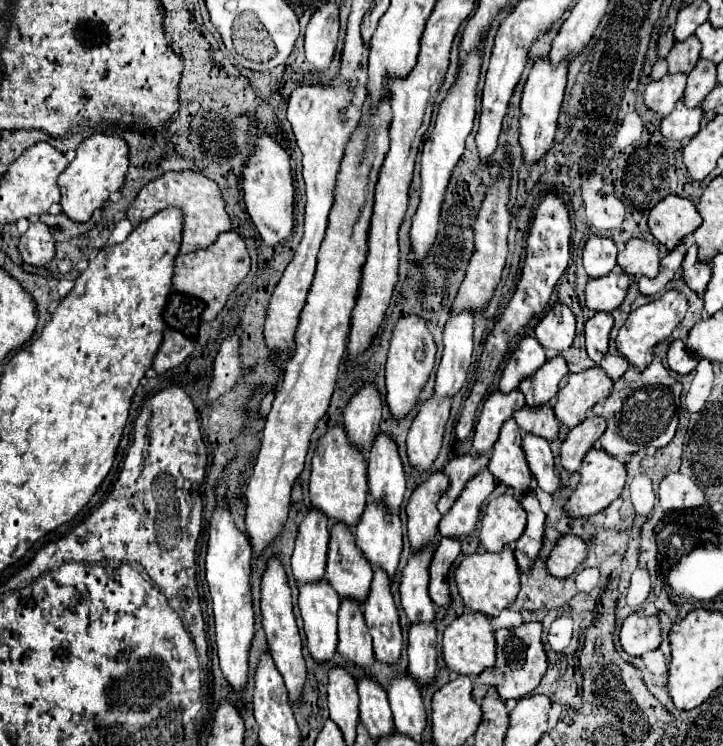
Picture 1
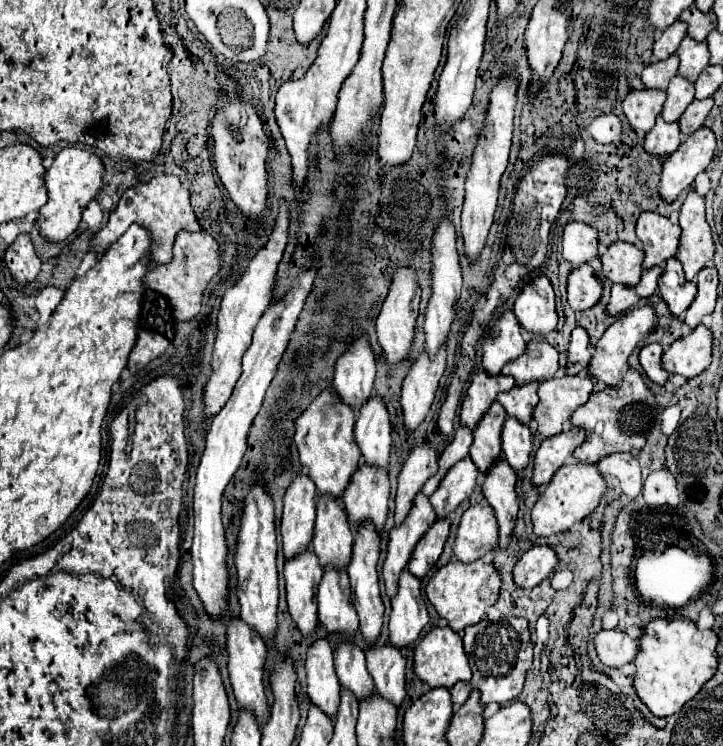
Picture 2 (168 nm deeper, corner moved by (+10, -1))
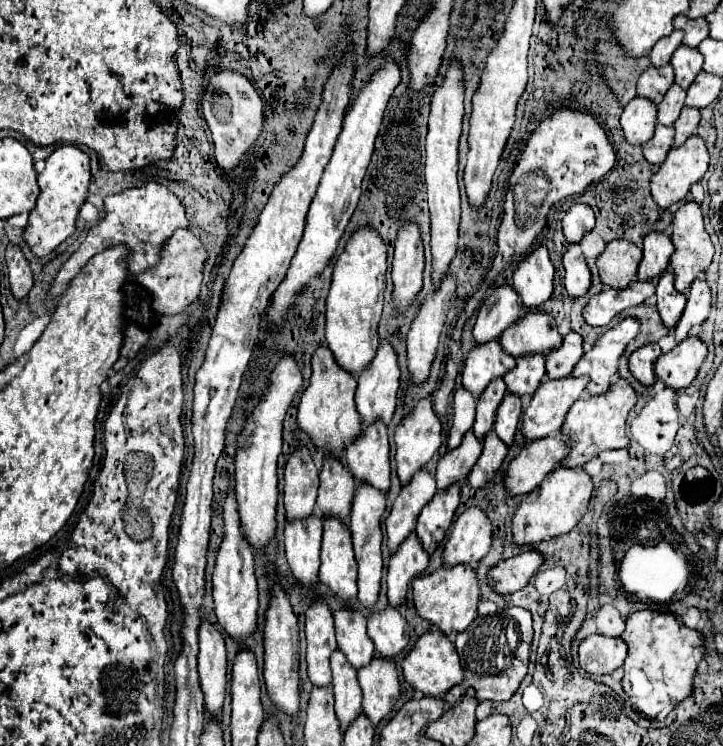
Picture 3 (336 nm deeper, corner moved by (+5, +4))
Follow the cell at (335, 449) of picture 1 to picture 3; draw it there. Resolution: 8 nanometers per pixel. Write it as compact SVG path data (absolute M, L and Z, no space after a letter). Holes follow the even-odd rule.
M325 345L315 349L311 359L311 369L313 373L309 379L309 387L301 395L297 423L303 431L311 435L315 447L323 449L325 453L329 451L331 455L337 455L341 459L345 453L345 445L349 445L355 439L355 435L361 433L361 419L355 409L357 379L335 363L331 349Z

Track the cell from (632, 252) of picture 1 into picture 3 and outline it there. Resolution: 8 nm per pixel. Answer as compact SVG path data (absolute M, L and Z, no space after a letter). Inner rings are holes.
M619 239L607 243L605 251L597 257L599 279L613 289L625 289L637 275L643 251L631 241Z

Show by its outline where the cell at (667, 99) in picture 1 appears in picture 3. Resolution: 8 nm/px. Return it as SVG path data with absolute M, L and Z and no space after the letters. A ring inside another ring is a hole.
M631 99L621 113L621 129L631 145L643 145L651 139L657 123L657 107L649 99Z

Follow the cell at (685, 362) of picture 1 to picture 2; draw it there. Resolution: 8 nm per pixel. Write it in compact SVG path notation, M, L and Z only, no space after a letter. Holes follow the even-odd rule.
M648 344L640 352L640 364L648 378L656 384L666 384L670 378L670 372L662 368L662 346L660 344Z

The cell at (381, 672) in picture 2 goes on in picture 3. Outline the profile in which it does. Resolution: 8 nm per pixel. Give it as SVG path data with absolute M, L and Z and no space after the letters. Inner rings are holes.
M391 605L367 617L367 633L375 645L375 651L389 659L399 655L409 641L405 617L397 607Z

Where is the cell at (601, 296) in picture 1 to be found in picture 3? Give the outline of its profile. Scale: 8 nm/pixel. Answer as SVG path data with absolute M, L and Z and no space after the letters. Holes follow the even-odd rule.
M569 245L563 253L563 267L565 267L565 291L571 297L581 297L591 287L591 273L585 263L585 257L581 253L581 247Z

